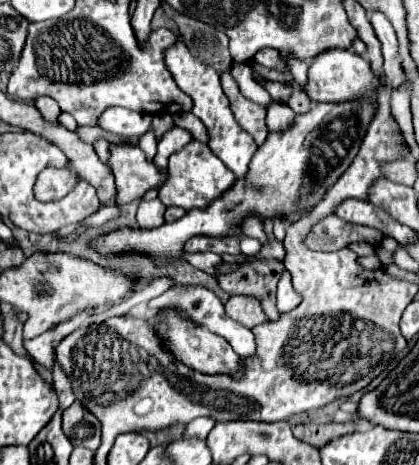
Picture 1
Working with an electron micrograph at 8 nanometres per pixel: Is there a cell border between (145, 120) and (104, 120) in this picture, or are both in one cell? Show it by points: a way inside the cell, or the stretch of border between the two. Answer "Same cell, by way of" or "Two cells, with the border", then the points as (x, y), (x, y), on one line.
Same cell, by way of (144, 124), (136, 122)

